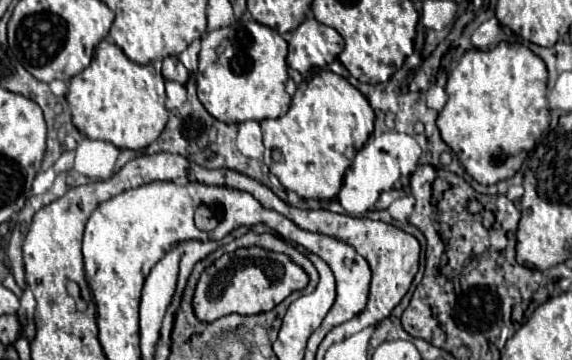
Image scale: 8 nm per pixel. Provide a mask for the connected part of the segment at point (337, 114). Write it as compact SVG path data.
M323 70L299 84L295 100L285 116L263 120L263 144L269 172L301 198L335 198L345 170L351 166L347 154L355 154L373 132L375 112L367 98L343 76Z

